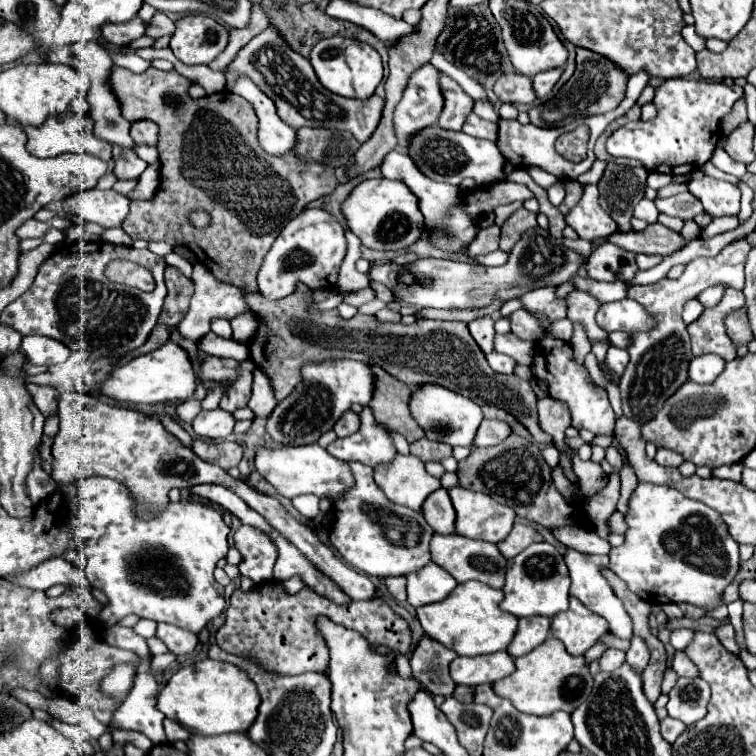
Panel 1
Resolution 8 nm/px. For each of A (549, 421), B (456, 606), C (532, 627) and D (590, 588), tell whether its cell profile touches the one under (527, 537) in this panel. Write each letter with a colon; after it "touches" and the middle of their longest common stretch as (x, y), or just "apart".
A: apart
B: apart
C: apart
D: apart

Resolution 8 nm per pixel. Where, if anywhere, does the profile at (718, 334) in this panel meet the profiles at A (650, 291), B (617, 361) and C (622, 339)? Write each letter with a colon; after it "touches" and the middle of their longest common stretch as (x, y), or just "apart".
A: touches (690, 340)
B: apart
C: apart

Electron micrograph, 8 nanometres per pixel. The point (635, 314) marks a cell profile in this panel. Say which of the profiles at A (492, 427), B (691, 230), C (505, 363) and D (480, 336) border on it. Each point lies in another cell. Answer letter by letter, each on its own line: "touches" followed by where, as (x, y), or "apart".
A: apart
B: apart
C: apart
D: apart

